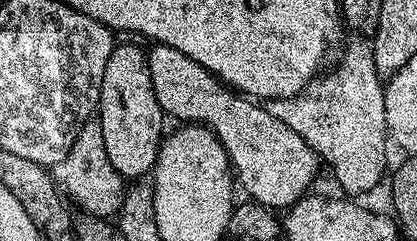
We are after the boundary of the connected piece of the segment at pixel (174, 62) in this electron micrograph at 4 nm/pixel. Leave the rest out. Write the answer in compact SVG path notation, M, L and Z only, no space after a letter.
M154 44L152 48L147 53L149 74L162 114L169 116L170 113L177 123L203 125L213 132L227 151L236 184L245 188L247 196L254 197L261 205L270 205L273 209L285 211L312 190L309 188L312 187L313 180L317 177L317 168L322 167L323 161L304 141L302 135L297 135L287 124L277 119L264 104L254 103L250 98L226 87L218 77L195 63L195 59L183 55L183 51L175 51L175 47L158 44Z

